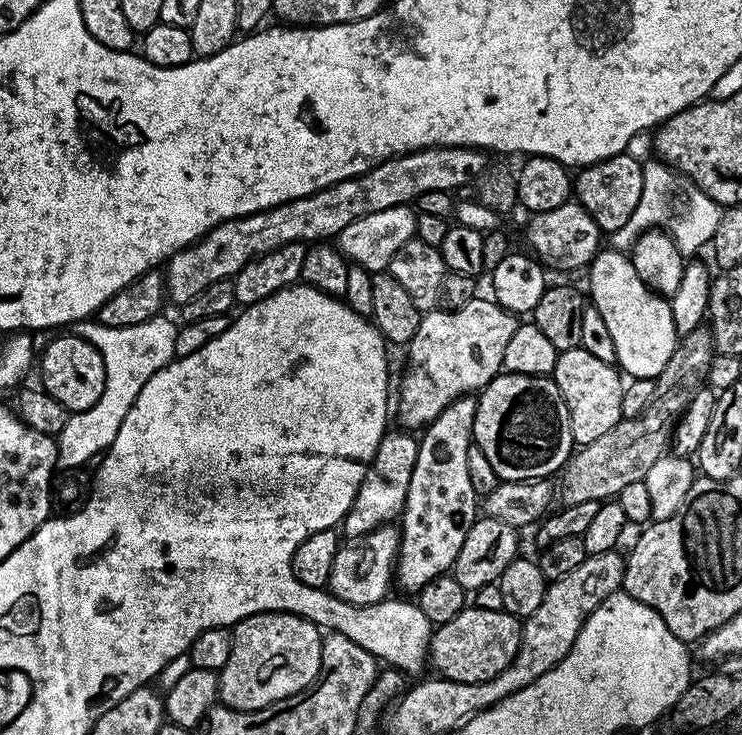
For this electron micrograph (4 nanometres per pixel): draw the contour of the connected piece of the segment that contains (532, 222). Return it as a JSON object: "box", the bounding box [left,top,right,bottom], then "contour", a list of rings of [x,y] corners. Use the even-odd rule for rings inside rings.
{"box":[524,202,602,272],"contour":[[[575,202],[558,206],[558,210],[537,212],[529,215],[528,229],[524,232],[524,240],[529,244],[531,255],[539,260],[545,269],[557,268],[560,272],[572,272],[575,268],[587,269],[601,251],[602,233],[600,227],[590,218],[584,207]]]}

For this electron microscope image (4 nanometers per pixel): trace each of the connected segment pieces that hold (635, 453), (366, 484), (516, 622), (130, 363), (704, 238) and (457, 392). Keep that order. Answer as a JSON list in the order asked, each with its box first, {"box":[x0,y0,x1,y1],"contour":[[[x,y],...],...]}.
[{"box":[558,326,714,508],"contour":[[[701,326],[679,337],[674,354],[670,354],[670,362],[666,362],[666,366],[654,378],[652,397],[644,412],[621,419],[620,423],[606,430],[602,438],[594,438],[594,442],[583,445],[564,465],[564,481],[560,488],[558,484],[559,503],[569,508],[578,502],[608,502],[619,497],[621,490],[630,486],[630,482],[643,481],[646,474],[650,474],[650,466],[654,466],[654,462],[669,451],[672,430],[680,419],[680,413],[707,381],[713,355],[714,337],[707,327]]]},{"box":[342,431,420,538],"contour":[[[385,431],[378,442],[378,450],[370,461],[366,474],[360,478],[358,494],[354,502],[347,505],[342,521],[345,537],[348,535],[348,538],[363,538],[369,532],[391,525],[404,511],[410,490],[410,478],[414,474],[414,462],[418,462],[420,442],[411,431],[392,431]]]},{"box":[428,606,521,684],"contour":[[[465,606],[450,622],[439,625],[432,633],[428,644],[430,668],[437,677],[453,680],[457,684],[477,684],[486,682],[510,662],[520,649],[521,621],[504,610],[482,610],[475,606]]]},{"box":[55,314,178,469],"contour":[[[161,314],[146,322],[138,322],[138,326],[102,326],[92,318],[81,320],[75,325],[75,335],[89,340],[98,354],[102,354],[102,362],[106,366],[106,382],[102,398],[98,398],[98,402],[94,402],[90,410],[71,413],[66,426],[55,437],[61,469],[83,469],[80,468],[83,464],[90,463],[92,459],[95,461],[107,452],[114,438],[118,438],[118,430],[126,419],[126,414],[130,414],[130,406],[134,406],[138,394],[142,394],[142,386],[150,382],[155,372],[172,363],[176,356],[174,338],[178,324],[175,319],[167,320],[166,316]]]},{"box":[611,158,722,258],"contour":[[[652,158],[652,161],[647,161],[644,164],[644,177],[642,178],[642,198],[638,198],[638,206],[634,206],[634,214],[630,214],[630,222],[626,222],[626,226],[622,226],[622,230],[611,233],[611,247],[616,250],[631,249],[633,242],[643,234],[659,230],[665,232],[675,244],[678,250],[686,258],[692,258],[697,255],[696,252],[700,247],[711,245],[712,235],[717,229],[718,220],[720,218],[722,208],[716,203],[714,198],[710,198],[710,194],[706,194],[699,188],[693,180],[676,171],[675,168],[668,167],[667,164],[659,159]]]},{"box":[400,299,518,429],"contour":[[[487,299],[471,300],[453,312],[437,310],[421,315],[418,334],[414,334],[414,338],[406,345],[408,361],[404,364],[404,377],[400,380],[400,420],[405,429],[423,429],[434,418],[438,418],[438,414],[442,414],[442,410],[446,410],[446,406],[450,406],[453,400],[479,393],[495,376],[500,375],[504,366],[502,358],[518,320],[495,299]]]}]

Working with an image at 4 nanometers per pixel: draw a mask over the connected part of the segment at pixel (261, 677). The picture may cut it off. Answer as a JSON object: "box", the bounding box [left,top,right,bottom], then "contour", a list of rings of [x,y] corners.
{"box":[218,612,321,712],"contour":[[[260,612],[231,629],[232,645],[226,666],[218,673],[218,700],[239,712],[262,710],[309,688],[320,669],[321,629],[289,612]]]}

